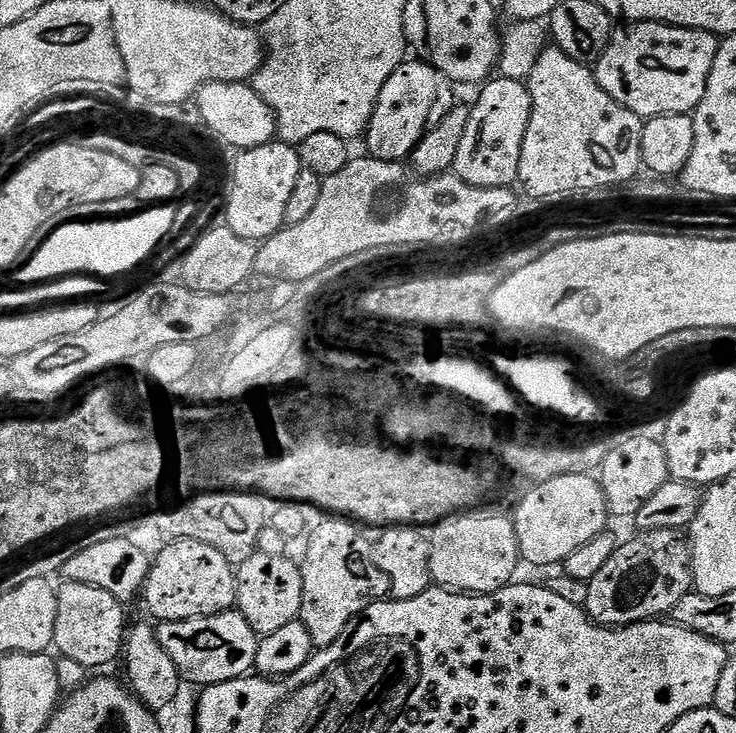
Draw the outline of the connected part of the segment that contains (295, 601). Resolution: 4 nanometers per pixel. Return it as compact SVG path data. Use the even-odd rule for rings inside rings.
M256 552L250 558L246 558L246 562L242 562L235 569L236 574L236 603L235 607L238 609L241 616L246 618L246 622L250 622L250 626L256 631L257 637L265 636L266 634L274 634L274 630L280 629L281 626L286 626L289 622L294 622L300 618L300 611L302 610L302 574L300 573L300 565L294 559L291 560L291 555L285 554L279 556L278 554L262 554Z

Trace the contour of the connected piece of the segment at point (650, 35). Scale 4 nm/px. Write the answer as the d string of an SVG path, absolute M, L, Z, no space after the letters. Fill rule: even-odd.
M655 20L628 22L625 28L617 27L613 31L606 50L594 65L596 80L626 110L635 116L647 118L662 114L689 115L696 111L698 102L706 94L706 81L710 79L710 70L714 66L714 54L718 54L720 40L713 32L694 30L693 28L675 28L669 24L657 24Z

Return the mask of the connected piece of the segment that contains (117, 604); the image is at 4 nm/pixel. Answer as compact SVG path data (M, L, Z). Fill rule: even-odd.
M64 582L57 591L57 621L54 623L54 648L60 656L74 658L89 670L104 668L121 659L126 637L125 605L114 594L86 586L82 582Z

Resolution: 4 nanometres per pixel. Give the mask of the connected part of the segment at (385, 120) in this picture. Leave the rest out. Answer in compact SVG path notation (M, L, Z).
M416 58L400 64L398 70L390 74L386 86L382 86L382 94L378 94L366 133L367 155L374 159L407 161L424 135L431 128L437 128L442 118L452 111L452 91L452 81L447 80L434 65Z

